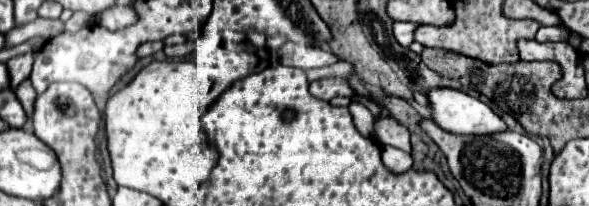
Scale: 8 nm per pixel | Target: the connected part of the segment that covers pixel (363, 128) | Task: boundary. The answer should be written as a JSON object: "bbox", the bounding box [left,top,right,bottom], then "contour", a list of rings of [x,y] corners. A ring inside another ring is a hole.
{"bbox":[349,102,375,136],"contour":[[[351,102],[351,104],[349,104],[349,112],[351,112],[351,118],[353,118],[357,130],[359,130],[363,136],[373,136],[375,118],[371,118],[371,112],[369,112],[365,106],[359,106],[357,102]]]}

